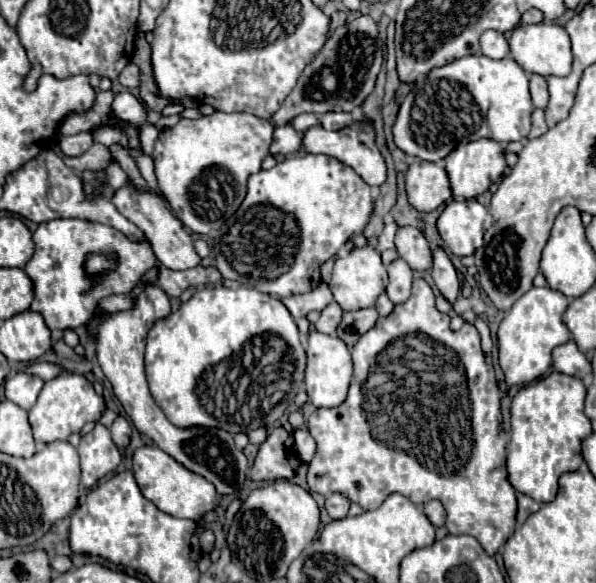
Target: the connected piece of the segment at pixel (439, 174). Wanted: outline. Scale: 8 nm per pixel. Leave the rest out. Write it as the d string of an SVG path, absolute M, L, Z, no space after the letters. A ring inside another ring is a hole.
M415 160L405 178L409 204L419 212L433 212L451 198L447 172L433 162Z

